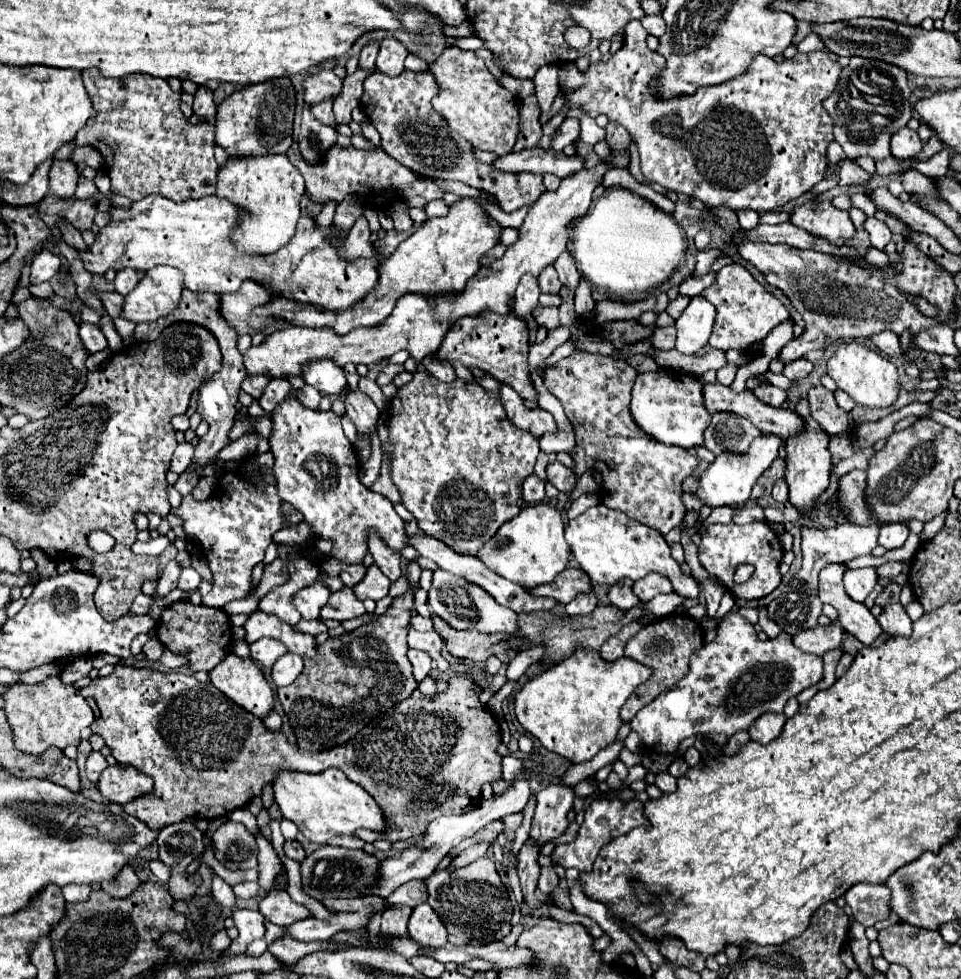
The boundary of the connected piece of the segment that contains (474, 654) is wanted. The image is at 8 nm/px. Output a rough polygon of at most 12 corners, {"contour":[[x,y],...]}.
{"contour":[[438,615],[434,631],[452,657],[484,663],[496,655],[510,663],[512,635],[458,631]]}

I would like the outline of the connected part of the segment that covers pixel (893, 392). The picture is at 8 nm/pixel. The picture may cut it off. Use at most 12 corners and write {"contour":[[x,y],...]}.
{"contour":[[844,343],[828,375],[858,405],[898,397],[892,361],[862,343]]}

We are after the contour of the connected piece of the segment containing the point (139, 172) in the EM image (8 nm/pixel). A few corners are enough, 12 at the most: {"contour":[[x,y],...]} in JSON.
{"contour":[[82,73],[112,195],[216,193],[214,125],[164,79]]}

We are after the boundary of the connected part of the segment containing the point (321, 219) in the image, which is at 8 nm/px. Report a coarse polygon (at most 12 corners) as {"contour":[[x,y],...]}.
{"contour":[[330,201],[316,217],[319,227],[333,223],[337,203]]}

